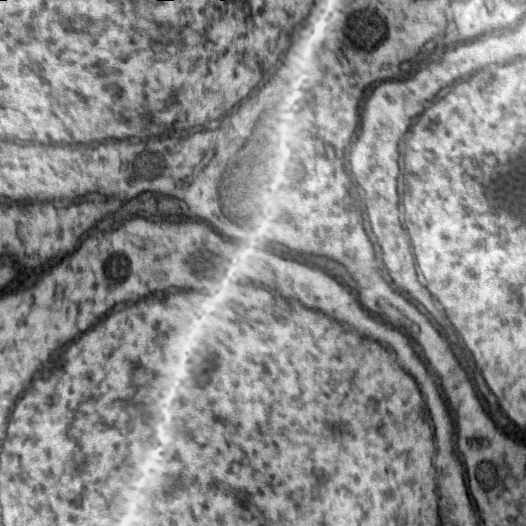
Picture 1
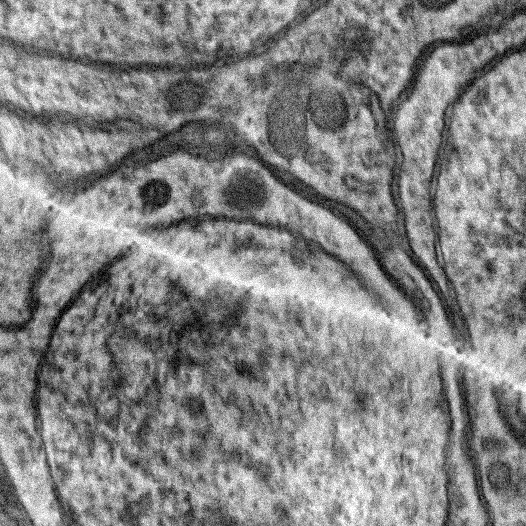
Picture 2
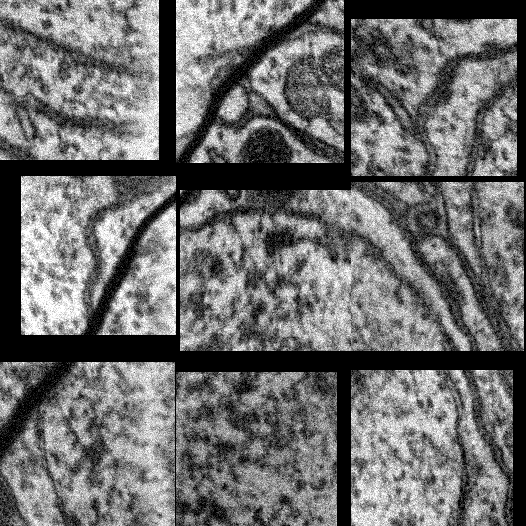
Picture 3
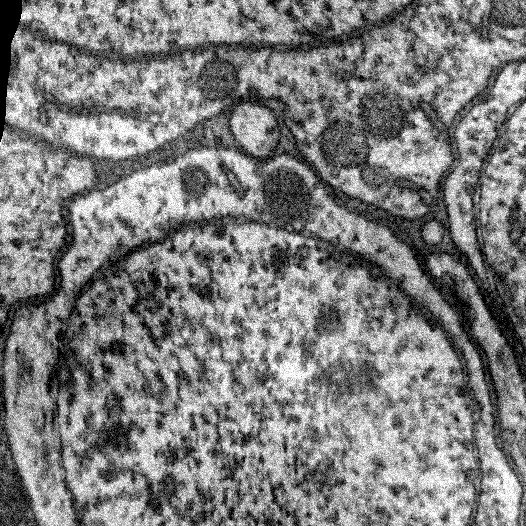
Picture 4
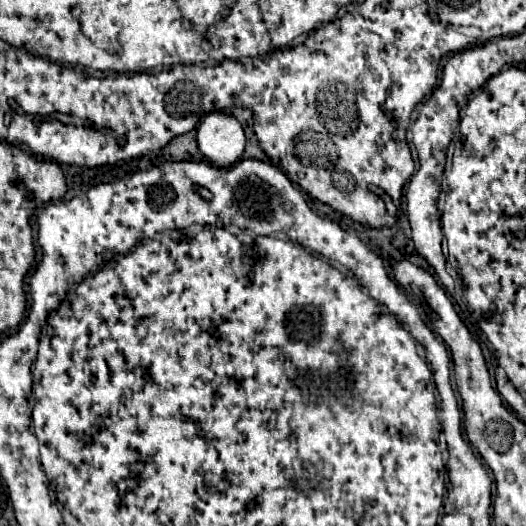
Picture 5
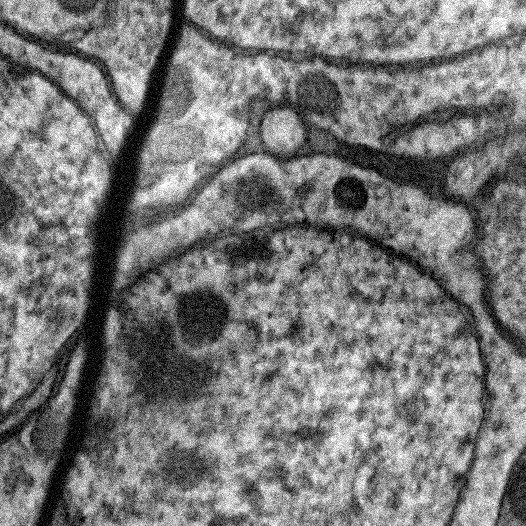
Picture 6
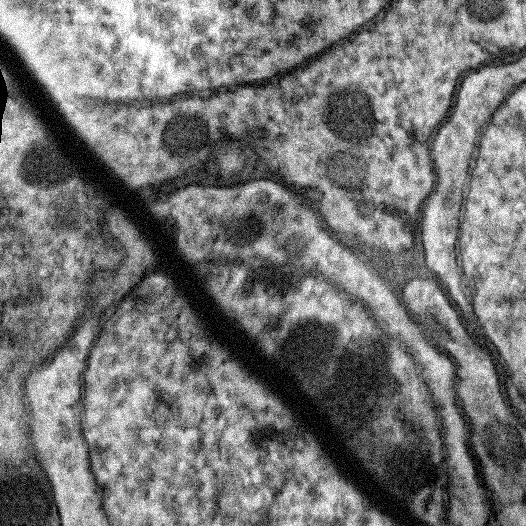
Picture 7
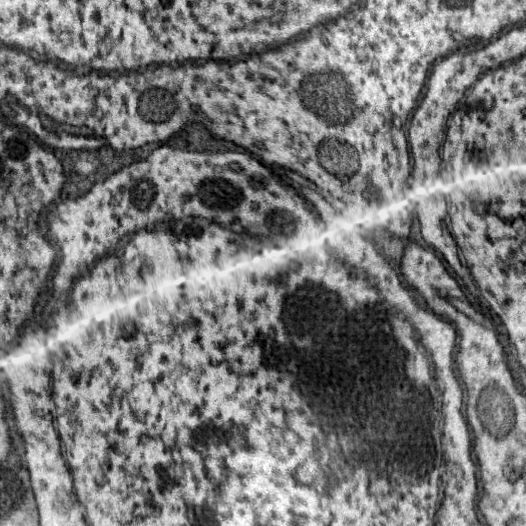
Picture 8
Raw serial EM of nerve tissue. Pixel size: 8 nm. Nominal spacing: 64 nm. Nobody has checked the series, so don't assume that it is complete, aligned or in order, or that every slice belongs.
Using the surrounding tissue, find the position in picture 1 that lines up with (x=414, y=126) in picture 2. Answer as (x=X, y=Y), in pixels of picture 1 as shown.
(x=370, y=163)

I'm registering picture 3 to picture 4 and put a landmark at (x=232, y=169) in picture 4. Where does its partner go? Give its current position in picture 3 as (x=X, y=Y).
(x=212, y=143)

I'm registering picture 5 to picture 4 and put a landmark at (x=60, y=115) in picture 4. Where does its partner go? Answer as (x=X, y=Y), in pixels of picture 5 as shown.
(x=21, y=122)

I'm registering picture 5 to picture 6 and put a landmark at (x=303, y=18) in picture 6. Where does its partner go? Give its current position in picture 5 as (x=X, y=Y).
(x=190, y=27)

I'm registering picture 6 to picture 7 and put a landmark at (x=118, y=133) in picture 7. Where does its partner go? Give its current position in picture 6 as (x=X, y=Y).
(x=386, y=94)

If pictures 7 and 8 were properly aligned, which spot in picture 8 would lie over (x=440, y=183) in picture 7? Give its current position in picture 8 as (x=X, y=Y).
(x=414, y=168)

